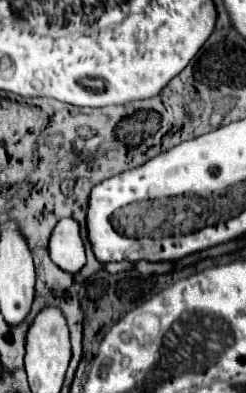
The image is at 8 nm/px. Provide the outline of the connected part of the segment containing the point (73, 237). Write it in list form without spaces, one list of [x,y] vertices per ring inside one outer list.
[[[71,218],[59,220],[49,238],[49,256],[65,272],[75,274],[85,264],[85,248],[79,236],[79,224]]]

